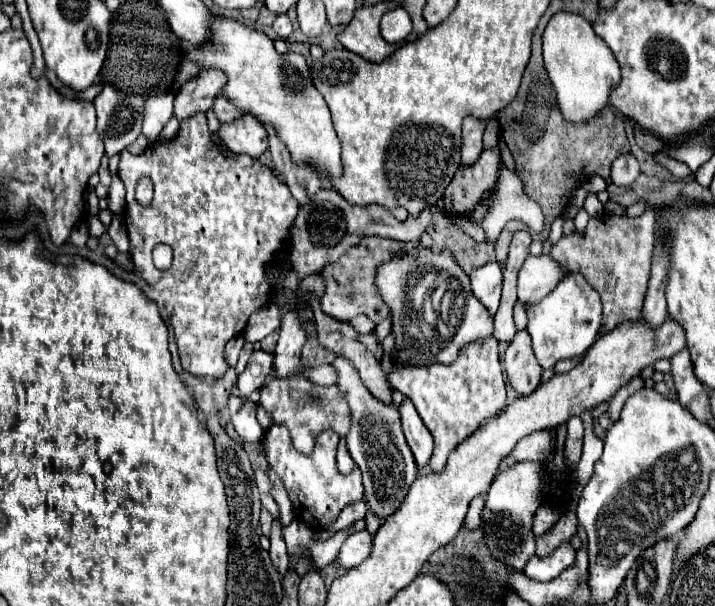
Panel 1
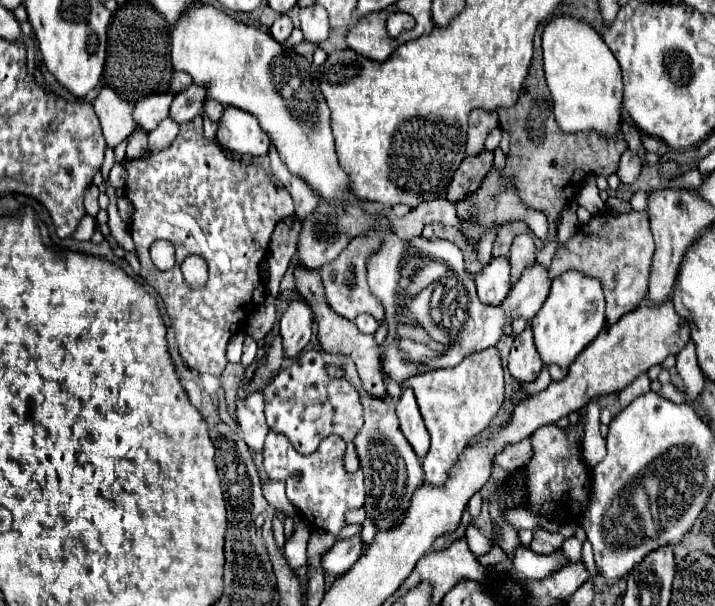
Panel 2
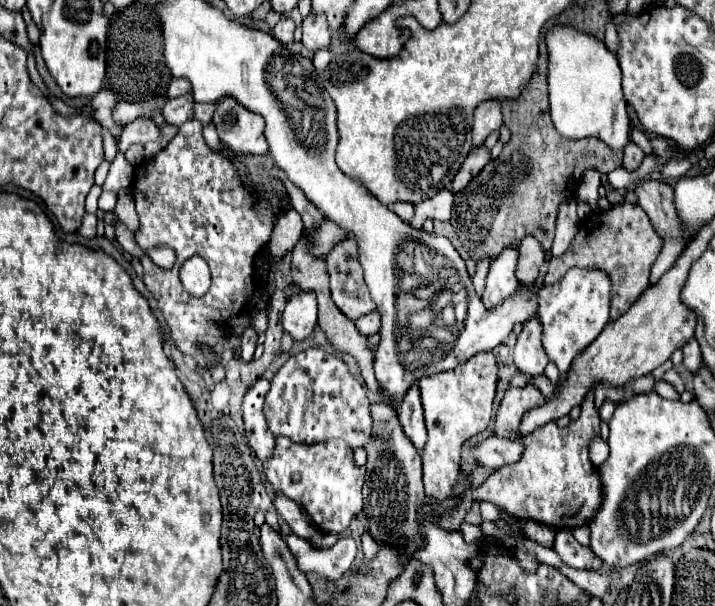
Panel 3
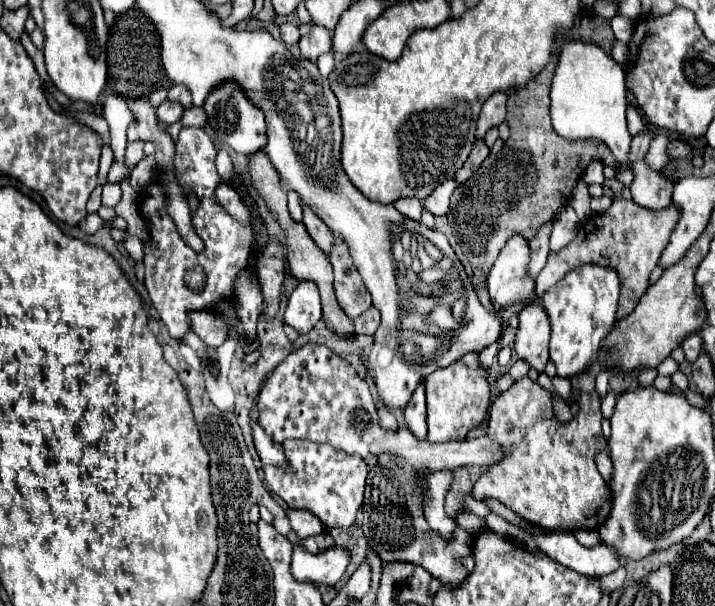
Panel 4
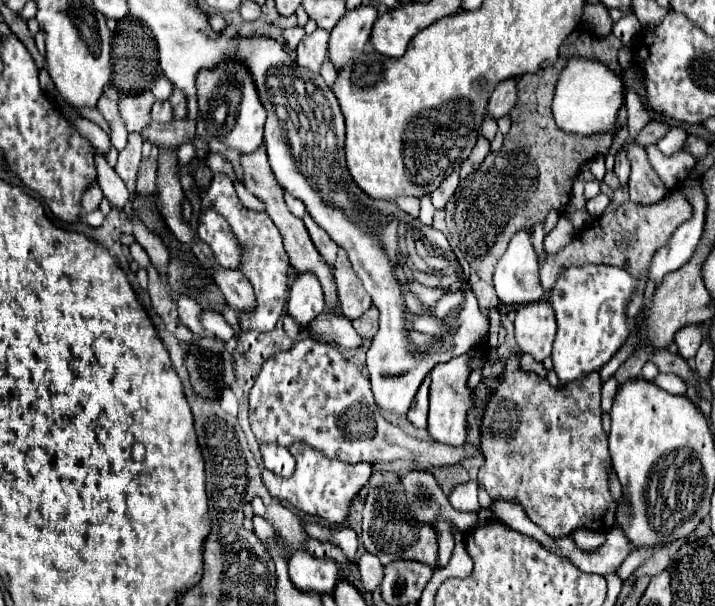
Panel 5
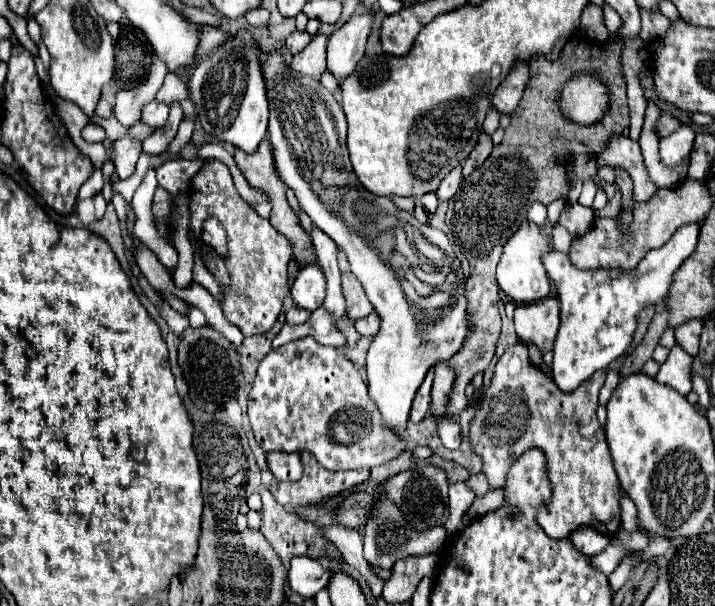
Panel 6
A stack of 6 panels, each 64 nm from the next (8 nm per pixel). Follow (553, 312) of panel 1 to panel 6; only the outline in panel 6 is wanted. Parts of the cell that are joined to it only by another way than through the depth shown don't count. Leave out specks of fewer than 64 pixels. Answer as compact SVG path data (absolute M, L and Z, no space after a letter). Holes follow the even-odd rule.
M686 224L656 250L650 250L634 270L600 268L594 272L578 270L562 252L544 254L548 276L558 288L560 330L554 342L552 378L562 392L576 390L596 370L608 370L632 346L642 310L668 298L672 278L680 264L694 252L698 242L698 224Z

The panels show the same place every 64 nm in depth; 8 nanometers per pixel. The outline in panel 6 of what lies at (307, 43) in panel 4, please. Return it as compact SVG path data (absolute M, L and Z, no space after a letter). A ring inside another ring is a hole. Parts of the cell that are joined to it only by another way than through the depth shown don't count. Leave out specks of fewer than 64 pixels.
M316 34L302 52L294 54L292 64L290 64L292 72L306 74L318 80L322 72L326 70L326 44L328 44L328 38L322 34Z

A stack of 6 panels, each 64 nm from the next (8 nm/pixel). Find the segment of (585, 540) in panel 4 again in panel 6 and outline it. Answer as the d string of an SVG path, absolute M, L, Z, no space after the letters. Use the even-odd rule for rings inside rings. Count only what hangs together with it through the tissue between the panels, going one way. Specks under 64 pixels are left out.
M576 528L576 532L572 532L570 538L572 544L588 556L596 556L608 546L608 536L596 532L594 528Z

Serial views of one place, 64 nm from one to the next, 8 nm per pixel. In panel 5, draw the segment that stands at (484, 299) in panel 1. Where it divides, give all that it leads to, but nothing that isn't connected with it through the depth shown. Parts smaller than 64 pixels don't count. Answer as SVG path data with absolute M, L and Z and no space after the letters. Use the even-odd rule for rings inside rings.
M520 230L512 236L504 256L498 260L496 272L494 272L494 288L498 298L504 304L532 304L544 298L544 288L540 284L540 266L538 266L538 256L532 246L532 232L530 230Z

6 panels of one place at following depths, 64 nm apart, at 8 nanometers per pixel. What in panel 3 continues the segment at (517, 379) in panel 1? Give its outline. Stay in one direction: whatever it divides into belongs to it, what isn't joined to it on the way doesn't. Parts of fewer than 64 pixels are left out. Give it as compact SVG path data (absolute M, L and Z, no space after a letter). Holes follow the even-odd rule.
M536 316L524 322L524 328L518 334L514 346L514 364L522 374L532 374L532 376L540 376L548 364L548 356L542 346L542 328Z

